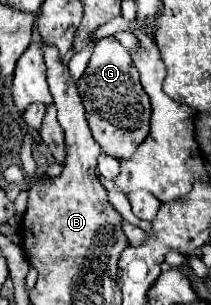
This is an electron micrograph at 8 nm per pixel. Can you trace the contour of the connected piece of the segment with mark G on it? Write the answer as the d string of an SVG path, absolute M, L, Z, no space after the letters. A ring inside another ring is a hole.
M105 36L95 42L93 56L87 64L85 74L77 82L77 88L85 106L85 118L89 122L91 134L101 144L103 152L117 160L133 156L137 146L141 146L149 134L153 108L149 96L141 86L131 54L117 42L117 38Z

